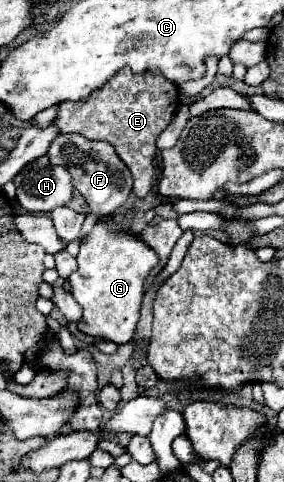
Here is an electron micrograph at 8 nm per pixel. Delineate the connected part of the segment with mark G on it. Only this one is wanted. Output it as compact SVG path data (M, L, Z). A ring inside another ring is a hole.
M97 222L81 242L77 262L79 268L69 276L69 286L73 298L83 308L79 330L91 336L105 336L115 344L129 342L139 322L145 280L159 262L155 250L151 250L139 234L115 228L111 222Z

